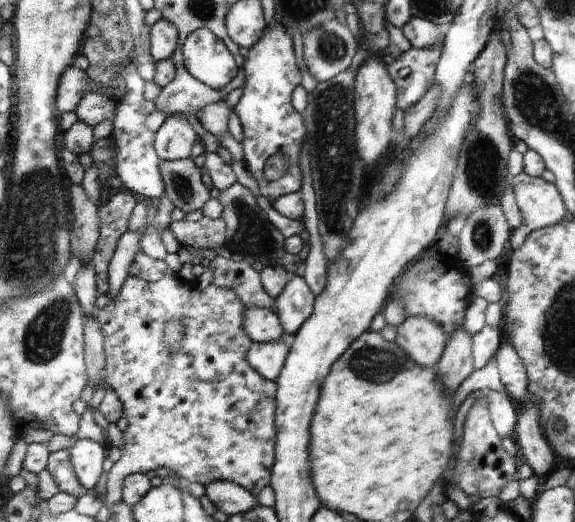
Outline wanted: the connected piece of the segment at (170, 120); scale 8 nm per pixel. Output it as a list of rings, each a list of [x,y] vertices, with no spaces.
[[[175,114],[167,117],[156,131],[155,148],[161,161],[189,158],[191,148],[197,143],[197,132],[189,124],[187,116]]]

